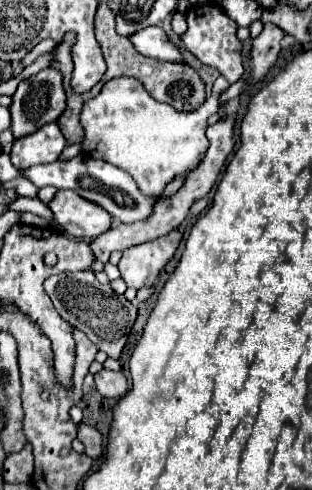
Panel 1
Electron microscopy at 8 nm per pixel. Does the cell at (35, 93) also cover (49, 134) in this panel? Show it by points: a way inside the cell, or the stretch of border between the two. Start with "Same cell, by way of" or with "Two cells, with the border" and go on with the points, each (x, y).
Two cells, with the border (16, 139), (20, 137), (25, 137), (29, 134), (33, 134), (35, 130), (40, 130), (41, 126), (44, 126), (46, 123), (57, 121)

